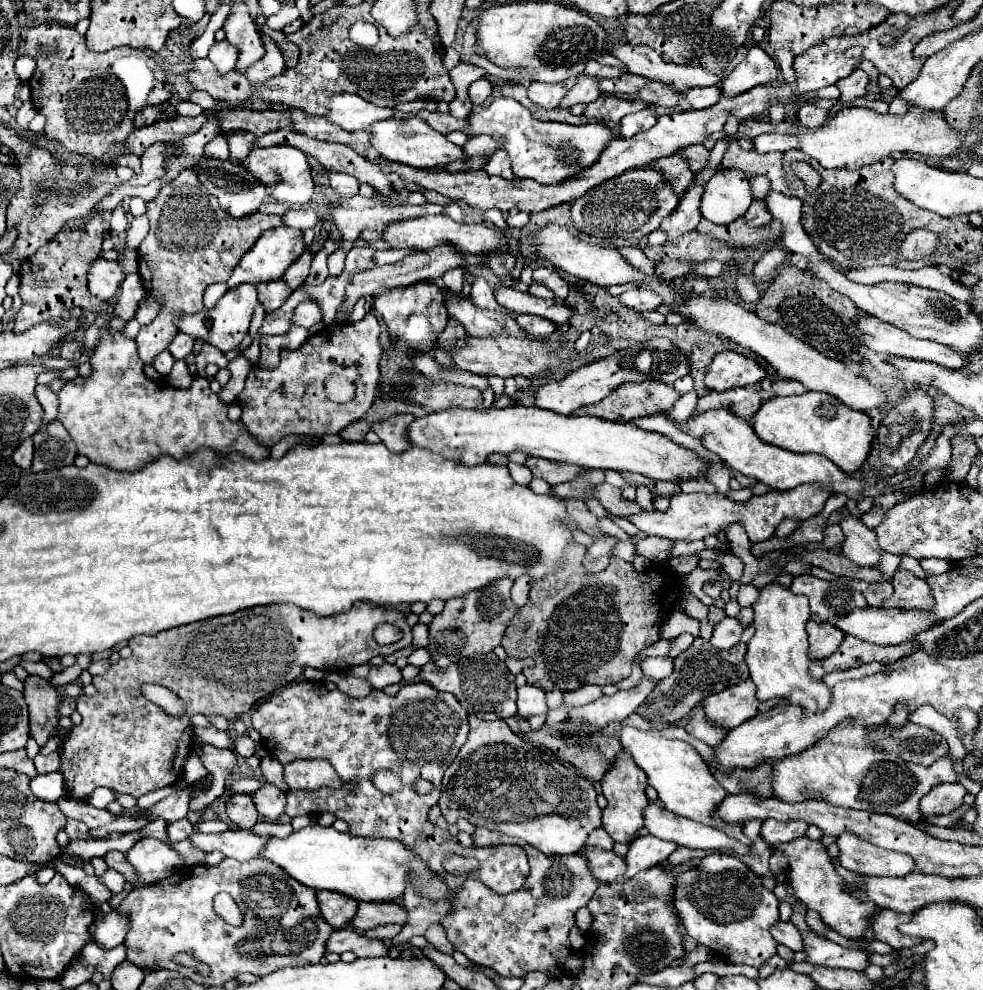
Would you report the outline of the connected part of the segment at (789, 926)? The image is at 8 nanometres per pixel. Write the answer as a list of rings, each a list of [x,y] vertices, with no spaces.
[[[778,921],[774,927],[772,927],[772,937],[780,943],[780,945],[786,945],[790,947],[792,951],[804,951],[804,941],[802,941],[802,935],[800,931],[794,927],[794,923],[784,923],[784,921]]]

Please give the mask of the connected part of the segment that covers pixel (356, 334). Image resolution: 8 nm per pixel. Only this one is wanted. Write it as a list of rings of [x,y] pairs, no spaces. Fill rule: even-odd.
[[[366,313],[364,319],[360,321],[348,321],[348,323],[334,323],[312,335],[300,349],[282,349],[280,353],[280,363],[276,367],[260,367],[254,365],[248,373],[246,387],[240,393],[240,399],[236,399],[242,407],[242,423],[246,429],[258,439],[260,445],[272,447],[280,439],[288,435],[306,435],[306,437],[324,437],[342,431],[346,425],[362,419],[370,405],[376,399],[376,379],[380,379],[378,371],[378,361],[382,355],[380,347],[380,323],[372,313]],[[328,375],[342,375],[350,379],[356,385],[356,395],[348,403],[334,403],[326,395],[326,385],[324,379]]]

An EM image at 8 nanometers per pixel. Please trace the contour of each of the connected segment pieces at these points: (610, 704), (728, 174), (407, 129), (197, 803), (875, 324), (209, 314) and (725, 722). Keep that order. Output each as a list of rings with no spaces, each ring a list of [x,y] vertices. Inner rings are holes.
[[[644,677],[642,683],[630,691],[618,691],[614,695],[604,695],[588,705],[572,707],[568,711],[568,721],[582,719],[586,725],[594,729],[604,729],[610,723],[620,723],[644,703],[644,699],[654,689],[654,685],[656,681]]]
[[[722,169],[712,175],[712,179],[704,185],[704,195],[700,203],[702,217],[716,223],[728,225],[752,203],[752,193],[748,185],[748,177],[742,171]]]
[[[410,117],[410,119],[402,119],[402,121],[386,119],[386,121],[372,123],[370,125],[370,143],[380,153],[380,159],[404,163],[404,165],[410,165],[416,169],[430,169],[436,165],[446,165],[456,159],[464,159],[462,147],[450,143],[442,133],[428,127],[420,117]]]
[[[204,745],[202,753],[200,753],[200,761],[204,763],[204,767],[210,771],[212,775],[212,783],[208,785],[208,789],[204,787],[204,791],[198,789],[198,793],[192,793],[190,799],[190,809],[200,809],[206,807],[208,803],[216,801],[222,793],[224,793],[224,785],[226,785],[226,777],[230,777],[238,765],[236,753],[230,749],[216,749],[212,745]]]
[[[858,315],[858,327],[860,327],[860,333],[862,333],[862,341],[866,347],[870,347],[872,351],[876,353],[884,353],[884,355],[896,355],[896,357],[906,357],[906,359],[916,359],[916,361],[930,361],[930,363],[936,363],[940,367],[946,367],[946,369],[952,369],[952,371],[958,371],[964,367],[966,359],[962,353],[942,345],[942,343],[936,343],[936,341],[930,341],[930,339],[918,339],[918,337],[912,337],[908,335],[906,331],[898,329],[898,327],[892,327],[890,323],[882,323],[880,319],[872,317],[872,315]]]
[[[240,285],[240,287],[232,289],[232,291],[226,291],[226,295],[216,303],[214,309],[202,309],[200,313],[194,313],[194,315],[182,315],[182,319],[178,321],[178,327],[184,333],[200,339],[202,343],[214,345],[222,353],[228,353],[228,351],[238,349],[242,339],[246,337],[248,327],[250,327],[250,319],[252,319],[252,313],[254,313],[256,305],[258,305],[256,287]]]
[[[748,679],[746,683],[738,683],[734,687],[720,691],[720,693],[708,695],[702,701],[700,709],[704,711],[704,717],[712,725],[732,731],[734,727],[756,717],[758,713],[774,707],[774,703],[760,703],[754,697],[756,697],[756,687]]]

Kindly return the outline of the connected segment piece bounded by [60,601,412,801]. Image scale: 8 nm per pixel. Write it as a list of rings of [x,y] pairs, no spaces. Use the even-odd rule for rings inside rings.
[[[364,601],[354,603],[348,613],[340,613],[334,617],[314,617],[310,611],[302,611],[300,607],[290,603],[262,605],[236,611],[224,617],[212,617],[192,625],[180,625],[162,631],[154,637],[132,637],[128,641],[132,657],[120,659],[104,675],[92,679],[94,687],[98,689],[94,697],[78,697],[78,713],[82,715],[82,723],[74,725],[60,745],[60,773],[64,775],[66,793],[76,801],[86,801],[96,787],[110,787],[116,793],[140,797],[150,791],[172,785],[182,777],[184,763],[192,753],[192,715],[222,715],[230,721],[232,715],[240,717],[242,713],[250,711],[260,697],[268,697],[276,689],[296,681],[306,667],[322,669],[328,673],[344,673],[354,665],[368,663],[376,655],[390,655],[398,649],[404,649],[410,645],[410,641],[412,631],[406,625],[406,615]],[[380,623],[396,625],[402,631],[402,639],[390,645],[378,645],[374,641],[374,629]],[[144,683],[156,683],[172,689],[180,699],[184,699],[188,715],[182,719],[166,715],[162,707],[154,705],[142,695]]]

